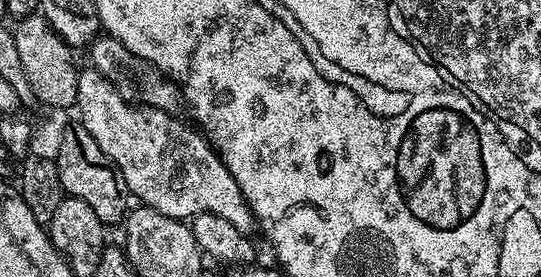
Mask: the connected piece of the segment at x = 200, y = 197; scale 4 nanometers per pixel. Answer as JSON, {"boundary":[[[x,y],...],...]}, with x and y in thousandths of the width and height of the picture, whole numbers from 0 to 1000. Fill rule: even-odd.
{"boundary":[[[159,245],[148,253],[144,274],[144,347],[140,350],[139,394],[148,397],[148,426],[144,426],[146,451],[159,462],[159,477],[166,477],[166,491],[174,491],[174,505],[181,520],[181,534],[189,534],[189,549],[196,549],[196,563],[214,599],[214,617],[226,635],[226,650],[237,668],[237,697],[253,733],[285,751],[292,765],[299,765],[316,787],[329,787],[335,794],[353,794],[364,773],[394,773],[396,780],[410,780],[410,794],[425,794],[425,809],[433,809],[433,823],[440,823],[440,838],[455,848],[464,848],[470,830],[470,791],[462,751],[455,736],[455,722],[447,708],[447,693],[440,679],[440,664],[433,650],[433,635],[425,635],[425,621],[418,606],[418,592],[410,592],[410,578],[401,563],[399,545],[394,542],[390,513],[377,495],[368,466],[346,455],[340,440],[331,440],[331,422],[325,412],[309,412],[303,397],[283,397],[279,383],[264,375],[250,375],[242,383],[218,329],[213,325],[209,300],[201,292],[194,271],[187,267],[176,245]]]}

